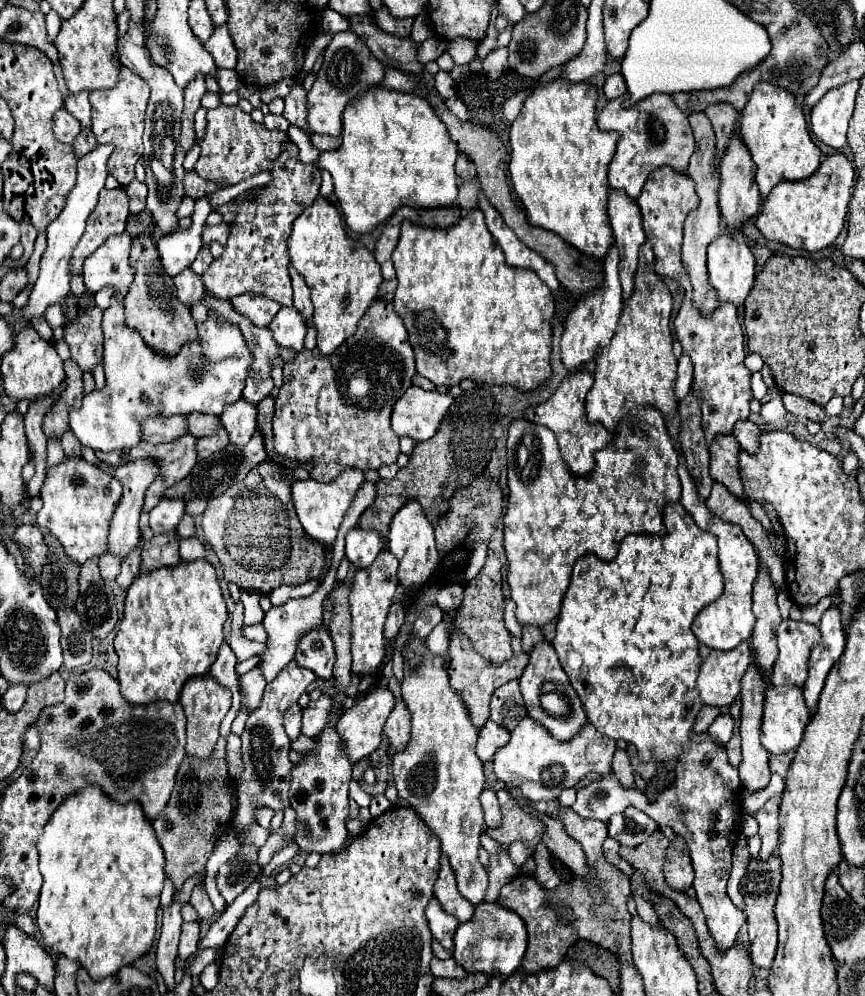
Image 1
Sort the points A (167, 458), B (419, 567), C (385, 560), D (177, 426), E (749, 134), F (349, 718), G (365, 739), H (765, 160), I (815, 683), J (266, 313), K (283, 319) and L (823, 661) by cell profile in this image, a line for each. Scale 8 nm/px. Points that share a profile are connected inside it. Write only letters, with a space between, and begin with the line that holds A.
A
B
C
D
E H
F G
I L
J
K

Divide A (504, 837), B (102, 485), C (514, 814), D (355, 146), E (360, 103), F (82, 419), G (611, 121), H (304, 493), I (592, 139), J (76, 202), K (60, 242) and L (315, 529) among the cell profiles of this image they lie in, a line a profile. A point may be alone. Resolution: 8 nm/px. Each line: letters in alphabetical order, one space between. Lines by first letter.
A C
B
D E
F
G
H L
I
J K

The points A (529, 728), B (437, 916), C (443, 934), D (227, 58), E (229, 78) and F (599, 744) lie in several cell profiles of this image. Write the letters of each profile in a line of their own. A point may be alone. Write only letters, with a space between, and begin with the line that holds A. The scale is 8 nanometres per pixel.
A F
B C
D
E

